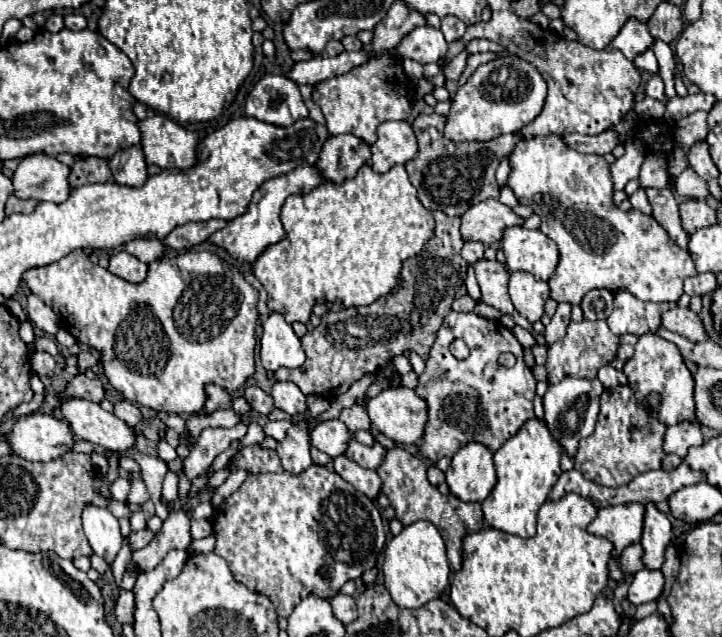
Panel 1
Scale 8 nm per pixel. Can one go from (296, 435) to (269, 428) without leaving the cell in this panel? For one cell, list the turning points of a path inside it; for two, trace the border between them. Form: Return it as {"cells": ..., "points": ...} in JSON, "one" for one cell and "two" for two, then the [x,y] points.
{"cells":"two","points":[[278,443],[282,442],[285,439],[287,430],[291,427],[292,424]]}

